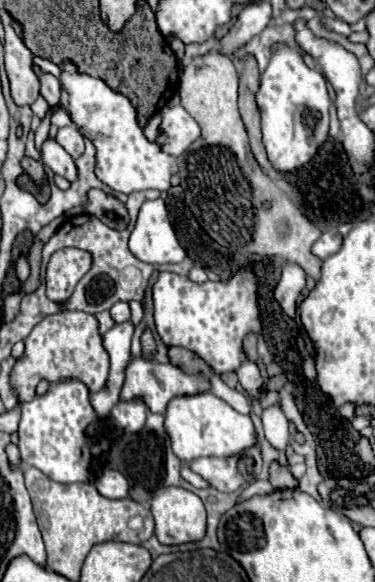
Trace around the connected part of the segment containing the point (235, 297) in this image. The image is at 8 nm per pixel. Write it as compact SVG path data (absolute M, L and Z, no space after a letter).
M239 270L229 282L193 284L187 276L161 272L159 280L153 286L153 302L155 322L159 328L159 336L165 340L165 344L189 348L197 352L201 358L205 358L215 368L215 376L209 376L213 394L223 398L237 412L249 414L253 410L251 398L247 398L243 392L229 388L219 378L219 374L237 370L237 366L243 360L241 342L245 334L261 330L257 304L257 276L251 270Z

